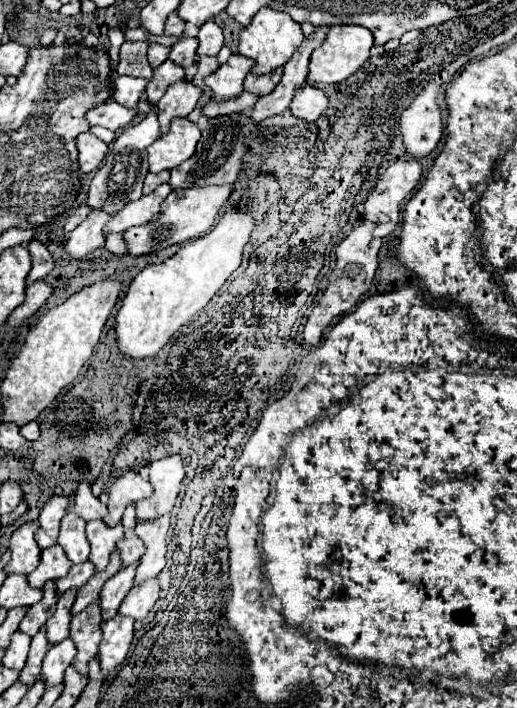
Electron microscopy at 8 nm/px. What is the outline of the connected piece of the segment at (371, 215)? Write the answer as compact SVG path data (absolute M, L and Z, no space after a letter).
M396 161L386 167L364 203L364 217L376 223L376 235L390 235L400 221L400 203L422 179L418 161Z

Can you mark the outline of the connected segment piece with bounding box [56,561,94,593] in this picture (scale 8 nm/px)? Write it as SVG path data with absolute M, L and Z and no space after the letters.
M90 561L74 565L66 577L56 581L56 589L58 593L64 593L68 589L80 589L86 583L86 579L90 579L92 575L94 575L94 565Z

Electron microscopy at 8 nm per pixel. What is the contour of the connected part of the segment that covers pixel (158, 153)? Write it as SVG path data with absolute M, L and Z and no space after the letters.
M174 119L170 133L160 137L148 147L150 171L160 173L164 169L174 169L182 161L194 155L196 143L200 139L200 129L188 119Z

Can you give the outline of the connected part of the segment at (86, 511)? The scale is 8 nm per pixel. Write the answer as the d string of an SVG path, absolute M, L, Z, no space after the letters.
M82 481L76 489L76 497L74 497L74 505L70 507L70 511L74 511L76 515L80 515L84 521L92 521L92 519L104 519L106 515L106 505L92 495L90 483Z

